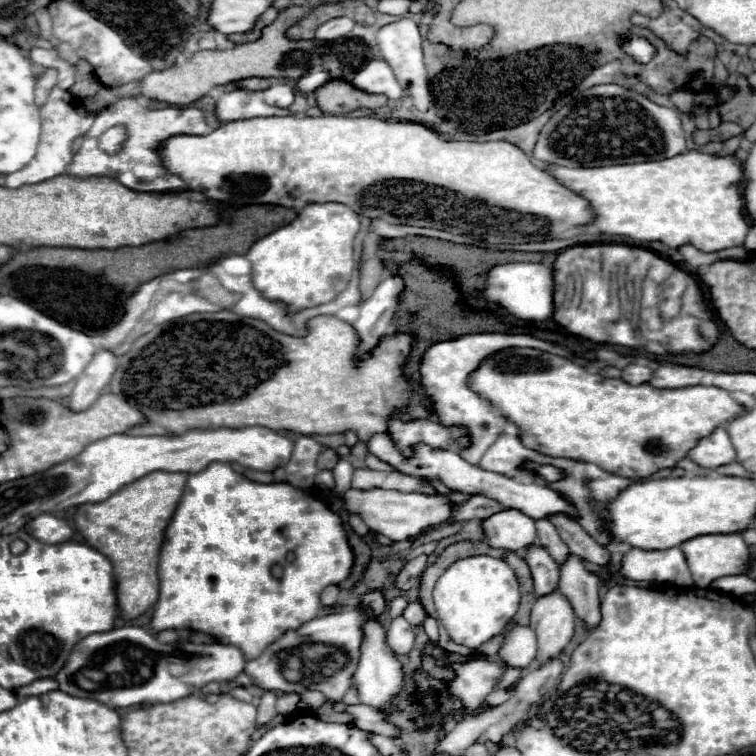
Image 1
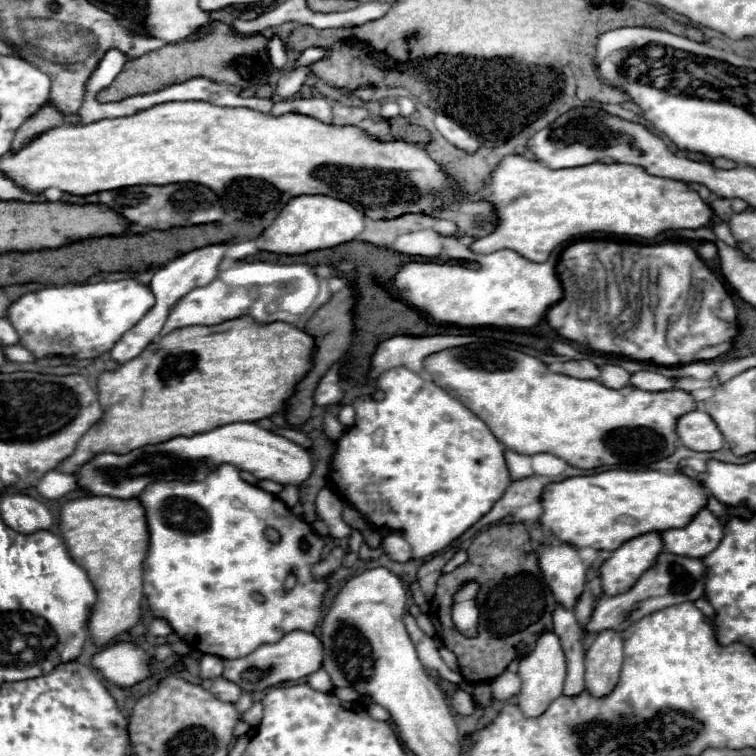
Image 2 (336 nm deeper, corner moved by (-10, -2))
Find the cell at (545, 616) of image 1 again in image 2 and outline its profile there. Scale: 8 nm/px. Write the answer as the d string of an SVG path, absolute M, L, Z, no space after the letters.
M542 633L536 641L536 647L532 653L528 653L518 663L518 677L522 681L520 693L518 693L518 707L528 717L540 717L548 705L562 695L564 677L566 677L566 661L564 651L560 645L560 639L554 633Z

